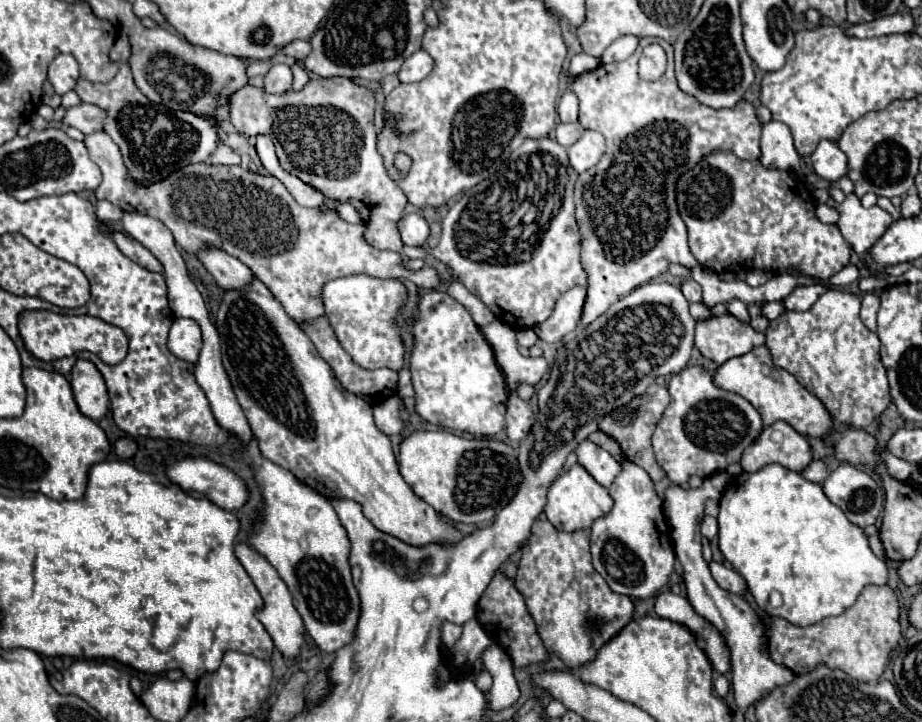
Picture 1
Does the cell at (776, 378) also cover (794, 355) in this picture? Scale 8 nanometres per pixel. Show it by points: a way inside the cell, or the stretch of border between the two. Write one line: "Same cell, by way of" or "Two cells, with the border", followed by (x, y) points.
Two cells, with the border (765, 345), (772, 354), (774, 365), (794, 375), (800, 385), (803, 385), (810, 393), (816, 395), (824, 403), (833, 420)

